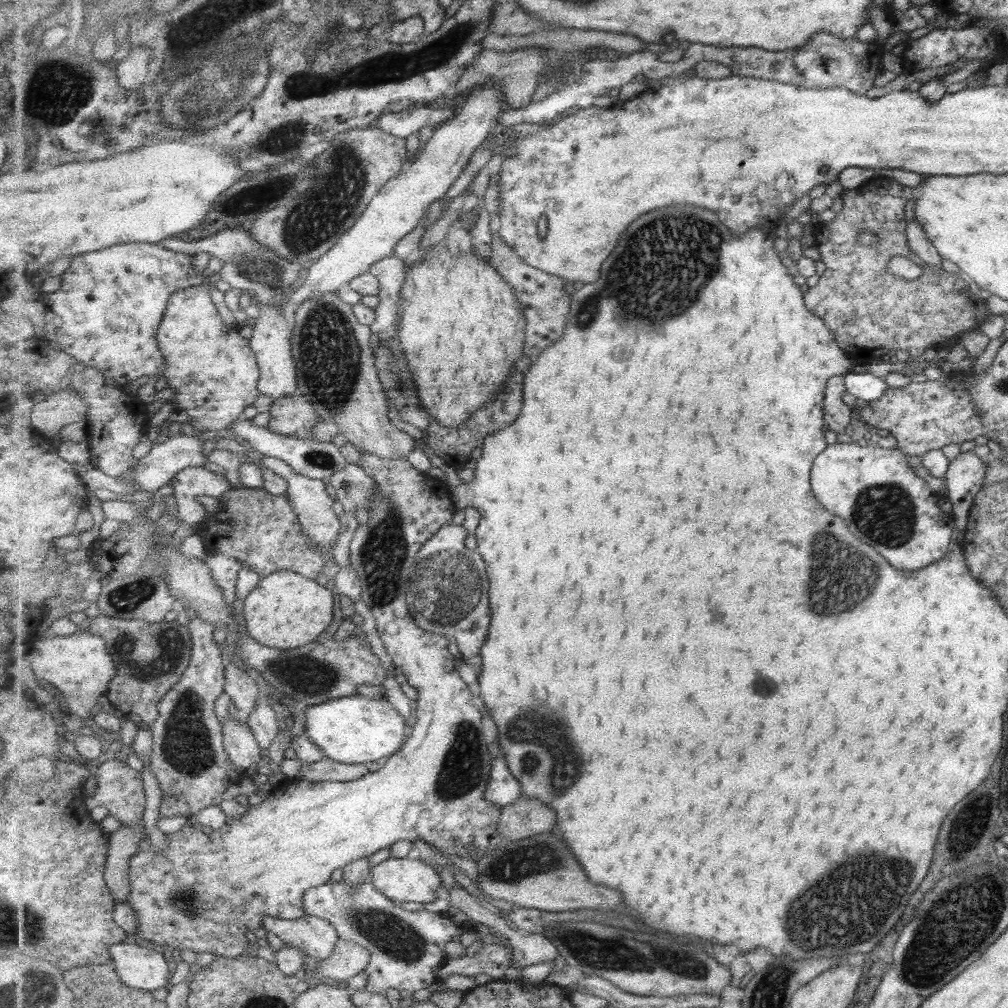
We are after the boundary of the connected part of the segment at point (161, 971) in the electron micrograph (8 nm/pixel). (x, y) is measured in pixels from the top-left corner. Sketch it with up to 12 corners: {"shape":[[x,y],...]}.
{"shape":[[112,944],[111,961],[127,985],[170,988],[167,953]]}

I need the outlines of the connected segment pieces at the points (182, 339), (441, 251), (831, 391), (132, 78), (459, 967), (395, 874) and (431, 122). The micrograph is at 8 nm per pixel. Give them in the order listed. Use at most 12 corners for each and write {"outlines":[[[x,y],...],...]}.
{"outlines":[[[208,285],[174,292],[163,376],[190,425],[225,430],[260,395],[250,340]],[[441,242],[399,337],[432,421],[457,428],[524,355],[523,304]],[[843,376],[825,381],[823,422],[841,433],[851,410],[841,402]],[[140,44],[117,65],[123,88],[139,88],[151,52]],[[503,942],[486,944],[474,955],[448,959],[435,974],[470,978],[485,973],[503,979],[513,951]],[[391,858],[372,883],[397,903],[437,900],[432,862]],[[415,105],[383,113],[375,123],[409,138],[425,126],[438,127],[456,113],[452,105]]]}

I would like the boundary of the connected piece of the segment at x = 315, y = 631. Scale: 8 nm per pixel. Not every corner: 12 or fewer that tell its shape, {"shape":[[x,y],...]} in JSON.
{"shape":[[293,571],[244,600],[250,635],[299,648],[333,622],[333,592]]}

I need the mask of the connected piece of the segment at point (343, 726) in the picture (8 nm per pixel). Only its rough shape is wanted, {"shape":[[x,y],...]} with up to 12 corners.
{"shape":[[359,693],[304,710],[305,734],[345,764],[404,746],[391,702]]}

